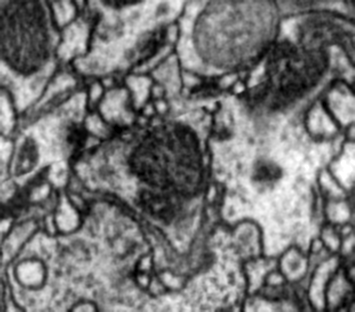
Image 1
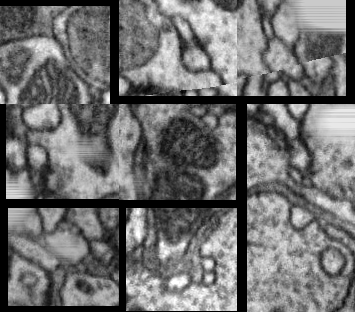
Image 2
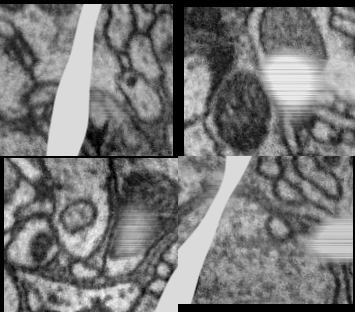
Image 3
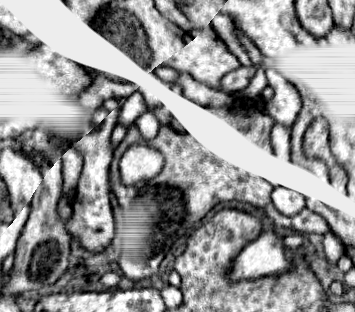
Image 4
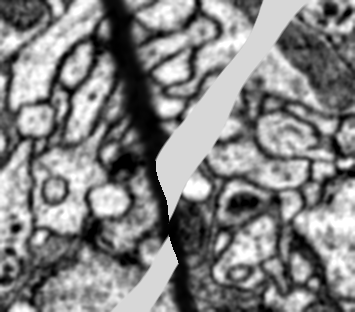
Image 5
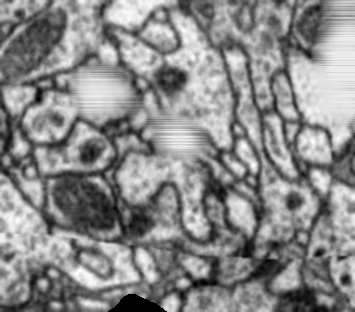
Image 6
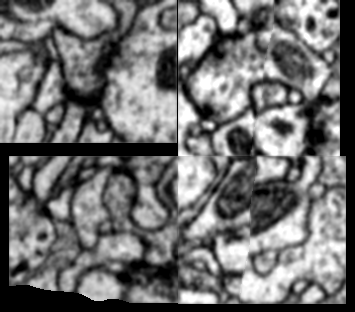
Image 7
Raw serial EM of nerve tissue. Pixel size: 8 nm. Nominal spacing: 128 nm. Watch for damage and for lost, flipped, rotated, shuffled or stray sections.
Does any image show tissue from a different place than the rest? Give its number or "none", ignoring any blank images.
none

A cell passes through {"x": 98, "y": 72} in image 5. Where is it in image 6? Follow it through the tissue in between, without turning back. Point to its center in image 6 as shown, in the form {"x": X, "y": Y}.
{"x": 278, "y": 151}

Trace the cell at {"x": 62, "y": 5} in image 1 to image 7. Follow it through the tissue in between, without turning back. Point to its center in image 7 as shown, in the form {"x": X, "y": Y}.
{"x": 30, "y": 130}

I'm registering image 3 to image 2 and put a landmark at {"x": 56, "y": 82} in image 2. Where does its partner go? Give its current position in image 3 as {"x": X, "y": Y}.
{"x": 248, "y": 77}

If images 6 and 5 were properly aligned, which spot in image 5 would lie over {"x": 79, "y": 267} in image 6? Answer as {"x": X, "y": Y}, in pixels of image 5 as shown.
{"x": 270, "y": 275}

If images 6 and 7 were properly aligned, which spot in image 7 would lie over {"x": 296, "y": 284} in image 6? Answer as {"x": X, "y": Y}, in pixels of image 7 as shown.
{"x": 79, "y": 258}

